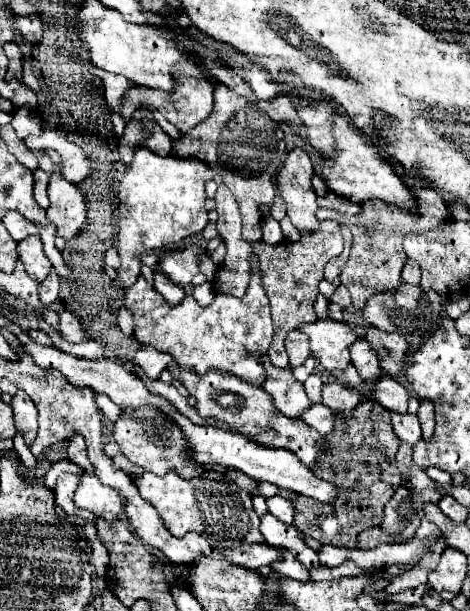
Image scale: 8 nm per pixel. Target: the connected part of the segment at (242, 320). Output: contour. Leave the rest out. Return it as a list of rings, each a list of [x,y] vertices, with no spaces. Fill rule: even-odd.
[[[255,254],[251,256],[251,282],[243,298],[217,294],[215,300],[203,308],[193,296],[185,296],[179,306],[169,306],[165,298],[139,276],[137,282],[125,290],[123,304],[133,314],[135,338],[139,344],[169,352],[179,366],[187,366],[199,376],[209,370],[223,370],[251,386],[263,386],[265,368],[261,356],[269,350],[273,326],[269,302],[261,286],[259,258]],[[177,344],[193,344],[193,348],[177,348]]]

